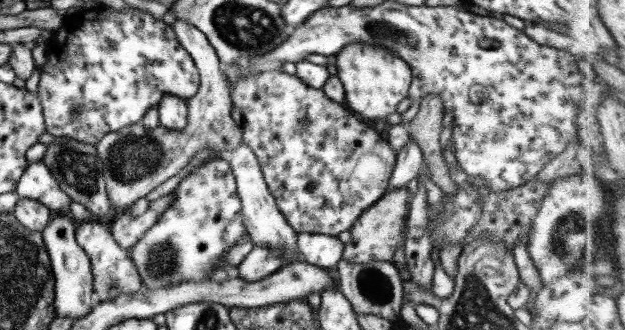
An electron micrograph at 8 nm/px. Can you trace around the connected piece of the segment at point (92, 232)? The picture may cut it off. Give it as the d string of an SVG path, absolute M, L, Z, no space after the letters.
M92 217L77 224L76 241L90 258L92 264L92 289L101 303L109 302L121 294L135 294L144 286L135 263L130 258L130 248L121 248L111 234L109 223Z

